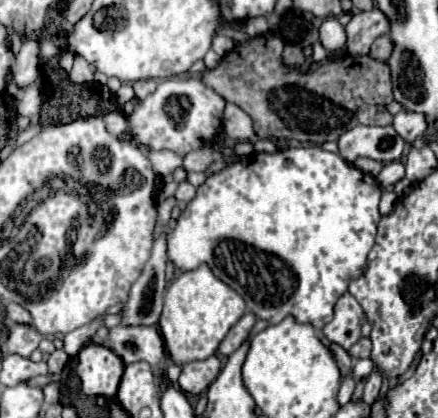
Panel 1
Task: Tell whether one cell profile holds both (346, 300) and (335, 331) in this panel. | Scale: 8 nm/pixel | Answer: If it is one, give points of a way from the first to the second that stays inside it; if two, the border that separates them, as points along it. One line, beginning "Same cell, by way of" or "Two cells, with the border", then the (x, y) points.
Same cell, by way of (339, 332)

